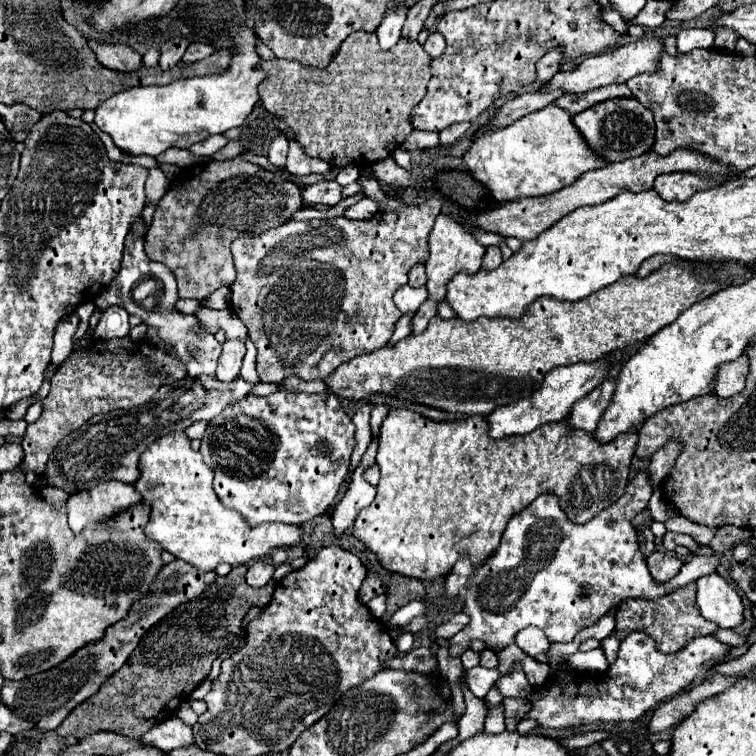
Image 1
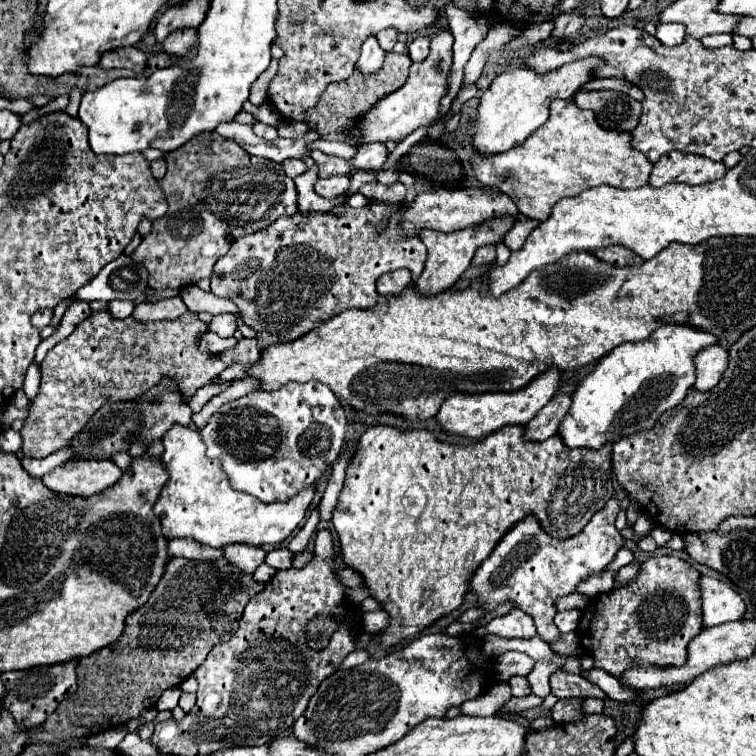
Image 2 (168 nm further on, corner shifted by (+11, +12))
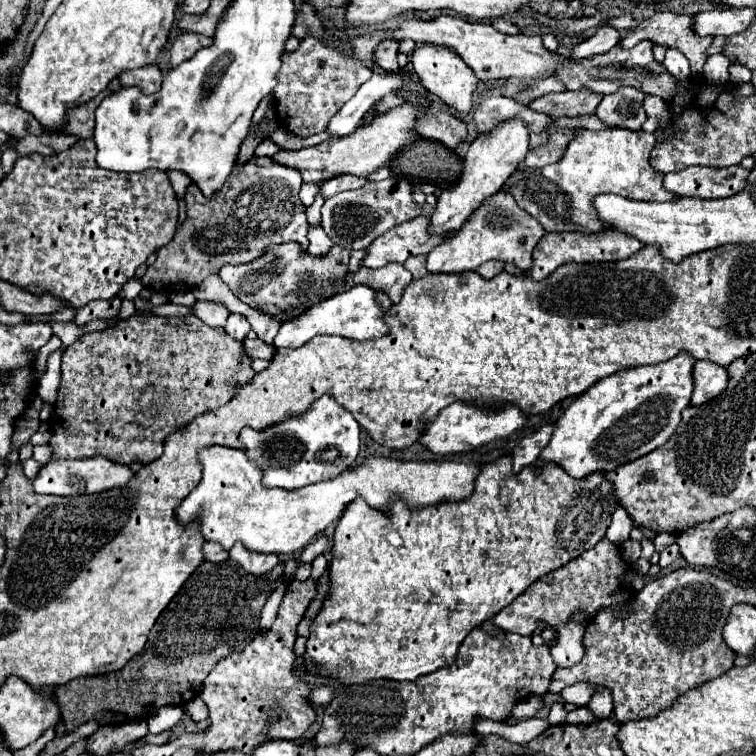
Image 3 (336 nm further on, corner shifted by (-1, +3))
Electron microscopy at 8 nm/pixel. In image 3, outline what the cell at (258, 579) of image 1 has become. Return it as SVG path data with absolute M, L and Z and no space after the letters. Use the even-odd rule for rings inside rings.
M234 545L230 549L230 559L240 563L244 567L244 571L252 573L252 575L264 575L264 573L272 571L278 565L278 557L276 555L252 553L252 551L246 551L244 545Z

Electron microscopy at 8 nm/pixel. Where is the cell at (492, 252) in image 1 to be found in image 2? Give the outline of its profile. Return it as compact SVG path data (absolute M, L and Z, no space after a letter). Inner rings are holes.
M482 246L472 258L472 266L484 266L484 264L494 264L496 260L496 248L494 246Z

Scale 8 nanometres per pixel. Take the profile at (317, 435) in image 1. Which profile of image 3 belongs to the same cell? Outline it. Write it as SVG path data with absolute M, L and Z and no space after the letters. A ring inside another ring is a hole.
M322 395L302 415L292 413L262 431L244 427L240 431L240 443L248 461L262 469L262 483L266 487L300 489L332 479L354 465L360 451L360 425L332 395Z

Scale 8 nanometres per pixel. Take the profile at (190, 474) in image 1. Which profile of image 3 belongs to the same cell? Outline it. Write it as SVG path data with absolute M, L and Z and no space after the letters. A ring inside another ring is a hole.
M210 445L198 451L198 461L202 465L202 479L200 483L190 491L190 495L178 505L176 509L176 521L184 527L196 523L200 527L200 533L204 535L206 541L220 543L224 551L230 551L234 543L242 543L248 551L256 553L276 553L276 555L290 555L304 545L308 545L312 539L316 539L338 515L340 511L352 503L356 497L364 497L368 505L374 509L386 511L388 501L400 497L412 507L420 505L432 505L436 501L442 501L444 497L454 497L456 499L466 499L472 493L476 473L480 469L480 463L476 459L446 459L440 463L400 463L392 461L386 457L370 457L366 459L360 467L352 471L344 471L338 477L330 481L320 481L316 485L308 485L304 489L268 489L262 485L262 473L246 461L244 453L234 449L234 447L222 447L222 445Z

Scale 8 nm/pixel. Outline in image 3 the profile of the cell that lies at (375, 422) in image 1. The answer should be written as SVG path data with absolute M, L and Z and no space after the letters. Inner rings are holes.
M320 535L316 541L312 541L312 543L302 551L300 561L302 561L302 563L312 563L312 559L314 559L316 555L324 553L326 547L328 547L328 537L326 537L326 535Z

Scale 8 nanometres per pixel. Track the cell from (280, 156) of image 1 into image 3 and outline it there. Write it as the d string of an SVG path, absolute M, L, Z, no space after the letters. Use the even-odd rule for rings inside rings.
M264 139L258 147L256 147L256 153L254 155L264 155L264 157L272 157L272 155L276 155L280 151L280 147L272 141L272 139Z

